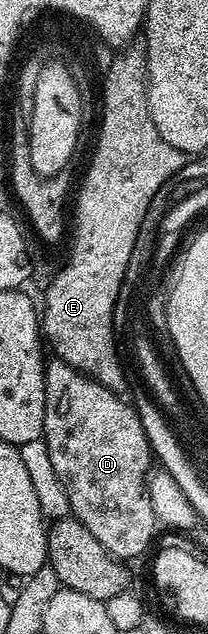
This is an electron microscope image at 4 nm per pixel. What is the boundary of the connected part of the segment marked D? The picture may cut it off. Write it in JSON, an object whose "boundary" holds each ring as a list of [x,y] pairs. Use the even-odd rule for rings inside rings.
{"boundary":[[[54,357],[48,363],[45,371],[45,432],[43,439],[47,446],[47,452],[50,453],[51,465],[55,470],[55,476],[59,478],[65,489],[72,517],[77,518],[84,526],[87,526],[91,534],[95,536],[95,540],[99,540],[99,544],[102,544],[103,548],[107,548],[113,558],[121,562],[127,562],[127,559],[139,557],[148,548],[155,528],[157,529],[157,521],[154,516],[154,509],[151,508],[149,503],[149,495],[146,488],[148,476],[153,466],[150,442],[147,440],[143,426],[137,418],[136,409],[130,403],[128,406],[127,403],[121,401],[125,400],[122,400],[107,387],[99,385],[93,379],[86,378],[83,374],[78,374],[61,358]]]}

